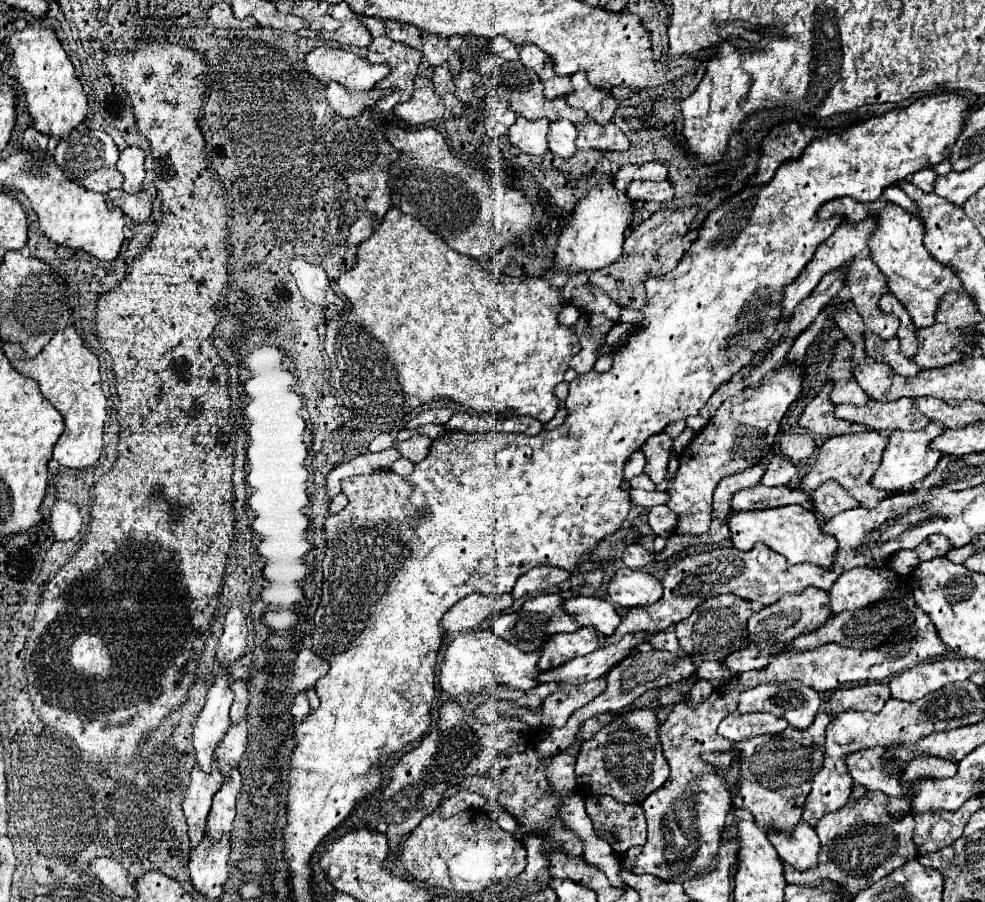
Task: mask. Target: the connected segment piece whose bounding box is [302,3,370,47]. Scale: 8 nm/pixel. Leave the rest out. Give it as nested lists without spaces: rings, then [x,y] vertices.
[[[346,3],[332,5],[330,15],[342,23],[340,29],[336,29],[332,33],[312,33],[308,29],[302,29],[302,33],[306,37],[318,37],[318,39],[328,39],[328,41],[338,41],[338,43],[344,43],[344,45],[368,47],[370,33],[366,31],[366,27],[362,27],[360,17],[354,11],[350,11]]]

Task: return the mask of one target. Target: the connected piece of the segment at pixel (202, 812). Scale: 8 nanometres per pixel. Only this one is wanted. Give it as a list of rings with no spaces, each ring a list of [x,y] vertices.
[[[214,759],[212,769],[208,773],[202,773],[198,767],[192,769],[192,781],[186,789],[184,797],[184,815],[188,821],[188,835],[190,835],[190,847],[196,847],[196,843],[204,837],[206,817],[210,813],[210,801],[212,795],[220,789],[224,783],[224,777],[218,771],[218,759]]]

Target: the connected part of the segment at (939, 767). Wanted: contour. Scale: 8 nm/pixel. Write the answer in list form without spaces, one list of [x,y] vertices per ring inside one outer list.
[[[920,755],[920,759],[912,759],[904,769],[902,783],[910,787],[918,777],[954,777],[958,771],[958,763],[948,763],[948,759],[932,759],[930,755]]]

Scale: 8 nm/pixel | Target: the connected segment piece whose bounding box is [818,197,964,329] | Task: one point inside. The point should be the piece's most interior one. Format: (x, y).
(914, 276)

